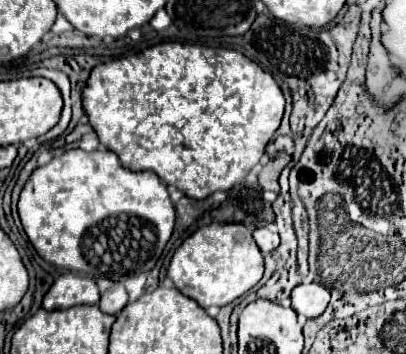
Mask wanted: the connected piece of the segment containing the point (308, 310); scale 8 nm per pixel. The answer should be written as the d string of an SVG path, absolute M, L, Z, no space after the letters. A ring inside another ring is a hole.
M299 284L291 292L293 310L303 318L317 318L329 304L329 290L321 284Z

